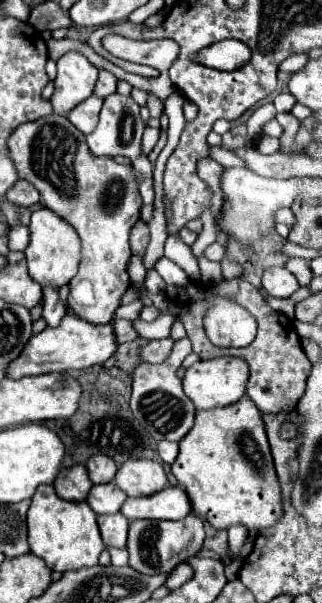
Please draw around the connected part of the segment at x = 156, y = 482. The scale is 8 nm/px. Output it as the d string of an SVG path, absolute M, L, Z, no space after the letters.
M151 459L127 461L119 467L115 485L129 497L147 497L167 487L167 473L161 463Z

